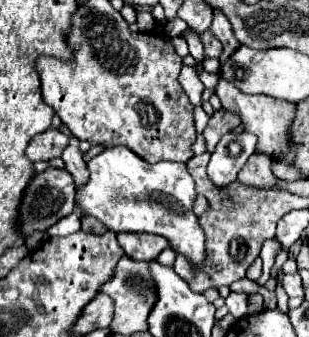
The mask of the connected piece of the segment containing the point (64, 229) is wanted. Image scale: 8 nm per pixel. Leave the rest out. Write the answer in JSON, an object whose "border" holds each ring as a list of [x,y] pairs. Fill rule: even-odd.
{"border":[[[72,212],[66,218],[62,218],[60,222],[56,222],[52,228],[48,228],[48,236],[68,236],[80,230],[80,214]]]}

